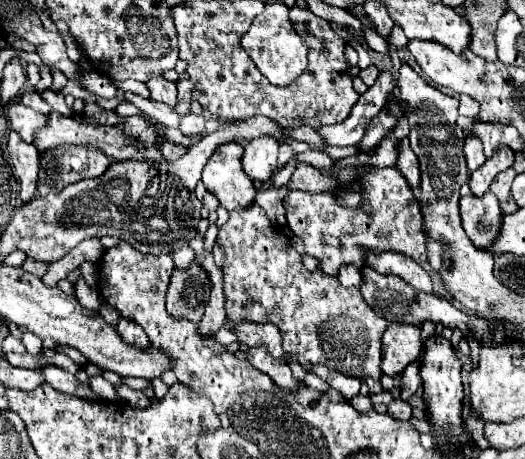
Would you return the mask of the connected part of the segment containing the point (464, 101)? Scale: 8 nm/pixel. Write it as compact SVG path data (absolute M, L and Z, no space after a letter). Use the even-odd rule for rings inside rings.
M459 96L459 100L461 100L461 106L459 106L459 114L461 116L473 118L473 116L479 114L479 102L477 100L473 100L469 96Z

